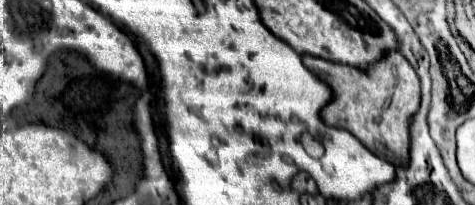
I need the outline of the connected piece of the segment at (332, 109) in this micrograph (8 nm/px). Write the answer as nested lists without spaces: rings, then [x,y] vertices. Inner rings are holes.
[[[387,51],[367,69],[325,61],[313,55],[301,55],[303,65],[329,85],[333,99],[321,109],[325,125],[347,129],[371,153],[391,165],[405,165],[409,159],[409,121],[419,109],[419,77],[399,51]],[[405,61],[405,65],[403,65]]]

